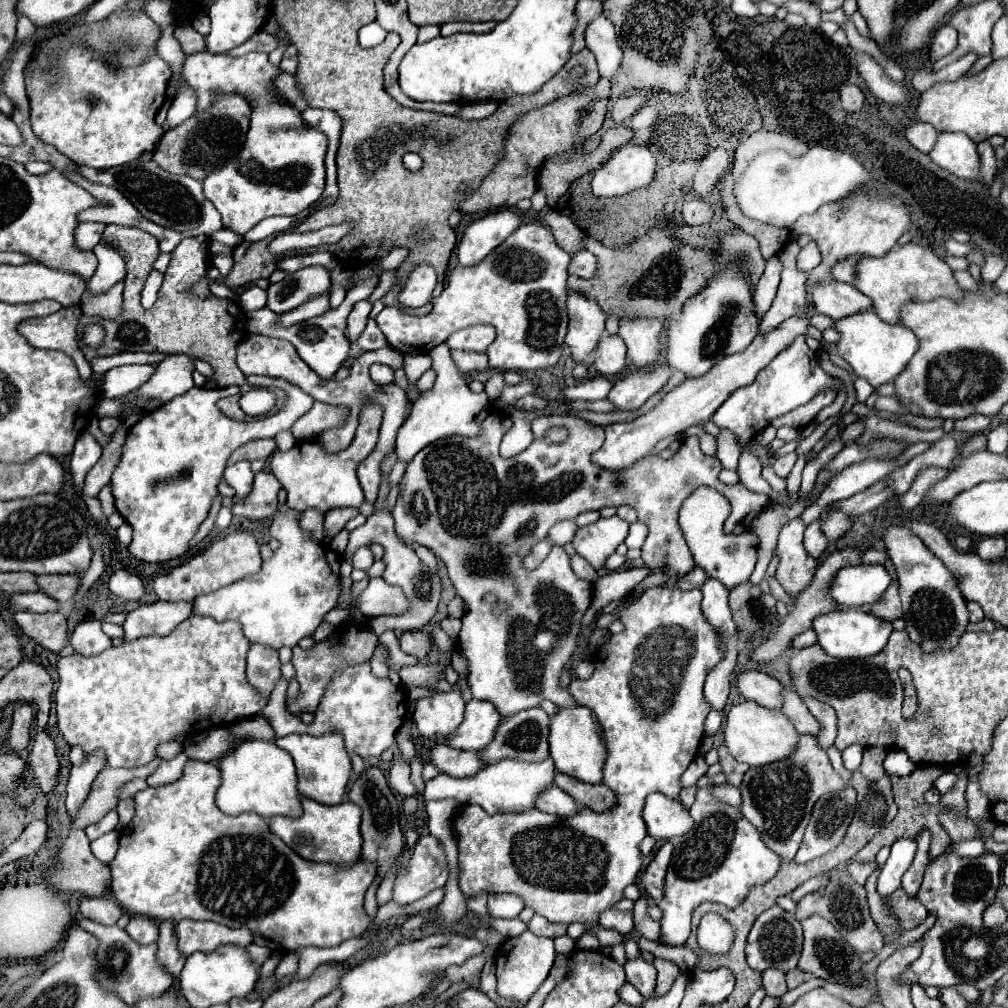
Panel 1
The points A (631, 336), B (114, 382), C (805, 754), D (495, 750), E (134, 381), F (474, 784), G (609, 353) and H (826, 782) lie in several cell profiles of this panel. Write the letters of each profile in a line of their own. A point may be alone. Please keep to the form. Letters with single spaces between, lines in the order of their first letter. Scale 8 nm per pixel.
A
B E
C H
D
F
G

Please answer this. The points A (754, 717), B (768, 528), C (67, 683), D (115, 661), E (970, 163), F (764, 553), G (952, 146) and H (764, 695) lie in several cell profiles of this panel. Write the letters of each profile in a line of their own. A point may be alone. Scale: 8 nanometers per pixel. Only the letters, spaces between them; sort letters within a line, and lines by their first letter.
A
B F
C D
E G
H

